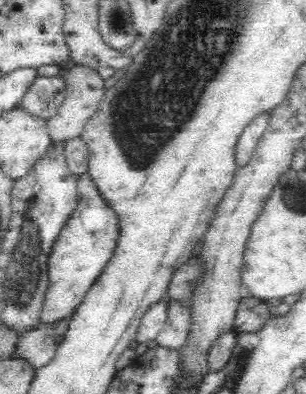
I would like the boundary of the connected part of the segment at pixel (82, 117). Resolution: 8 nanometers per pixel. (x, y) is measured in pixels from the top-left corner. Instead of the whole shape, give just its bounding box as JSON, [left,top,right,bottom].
[46,65,107,142]

